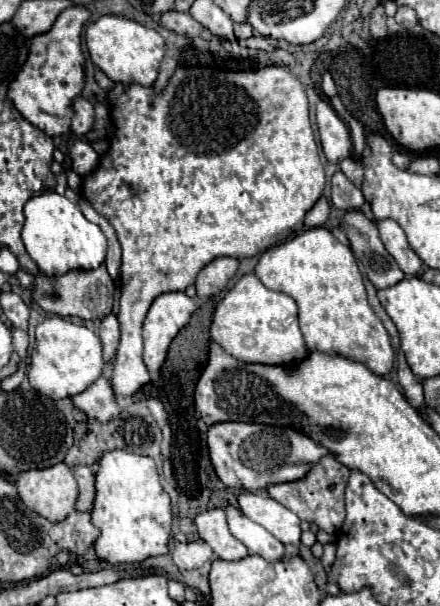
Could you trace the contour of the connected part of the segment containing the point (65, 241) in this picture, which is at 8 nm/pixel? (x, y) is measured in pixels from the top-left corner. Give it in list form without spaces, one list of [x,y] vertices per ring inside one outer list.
[[[47,191],[31,197],[25,207],[25,225],[23,225],[23,243],[29,257],[37,263],[39,271],[47,277],[59,277],[75,269],[95,269],[105,261],[107,241],[97,225],[87,221],[77,203],[71,203],[67,197]]]

